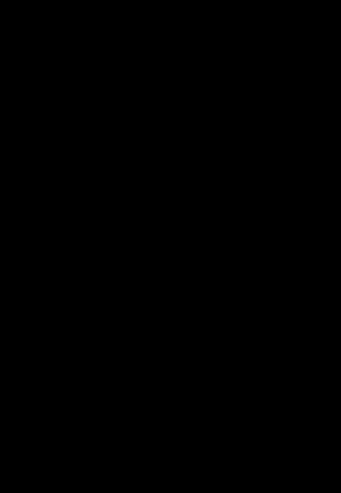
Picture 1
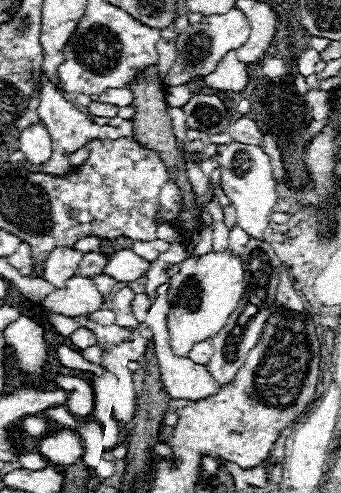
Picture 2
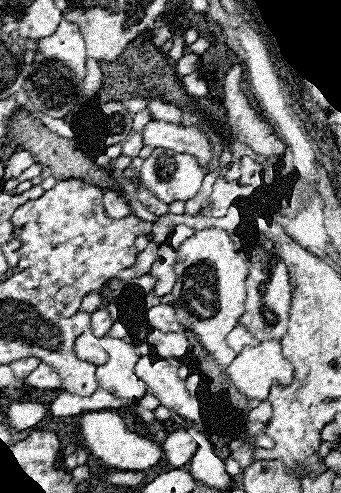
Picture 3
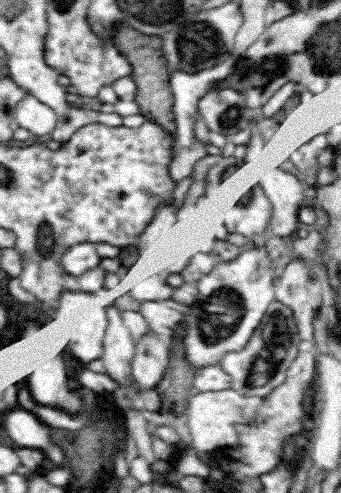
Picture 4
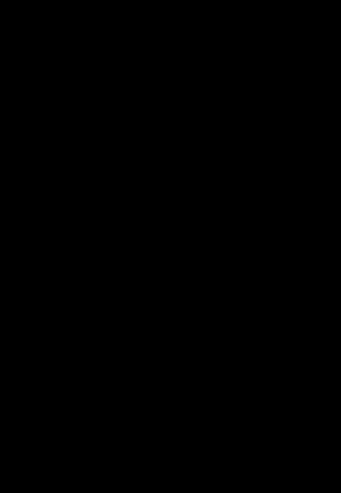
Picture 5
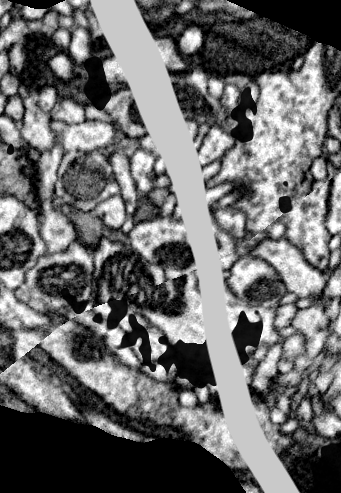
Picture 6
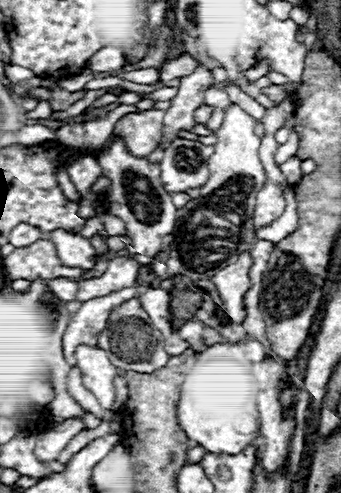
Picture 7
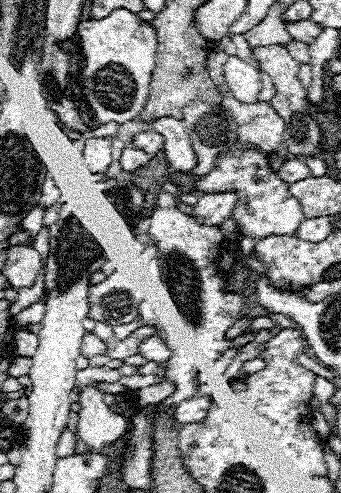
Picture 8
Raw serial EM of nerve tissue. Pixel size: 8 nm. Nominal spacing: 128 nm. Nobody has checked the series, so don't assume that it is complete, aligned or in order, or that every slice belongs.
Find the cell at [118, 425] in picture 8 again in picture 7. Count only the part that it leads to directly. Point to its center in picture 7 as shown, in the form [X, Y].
[180, 117]

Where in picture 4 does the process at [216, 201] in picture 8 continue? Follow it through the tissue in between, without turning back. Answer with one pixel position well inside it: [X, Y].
[119, 347]

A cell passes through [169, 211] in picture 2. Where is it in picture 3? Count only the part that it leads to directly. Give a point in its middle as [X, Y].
[114, 202]

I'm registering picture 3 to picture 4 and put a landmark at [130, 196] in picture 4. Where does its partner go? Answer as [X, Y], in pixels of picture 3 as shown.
[94, 245]

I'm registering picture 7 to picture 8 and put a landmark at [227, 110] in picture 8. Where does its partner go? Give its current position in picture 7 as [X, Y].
[118, 356]

